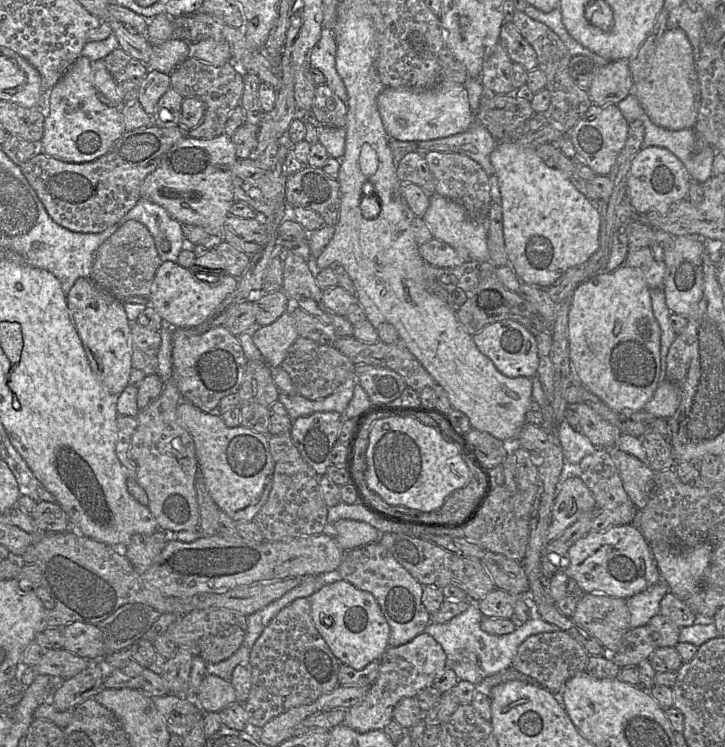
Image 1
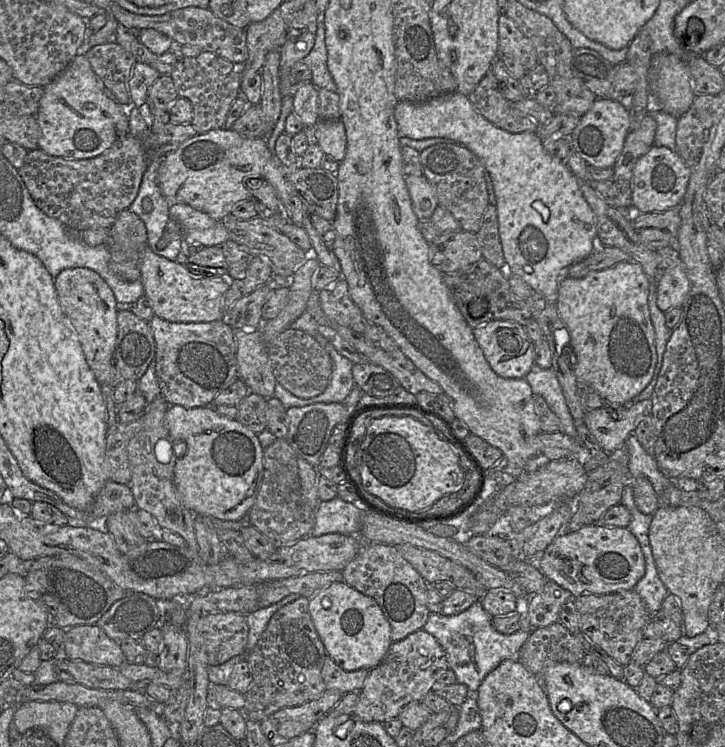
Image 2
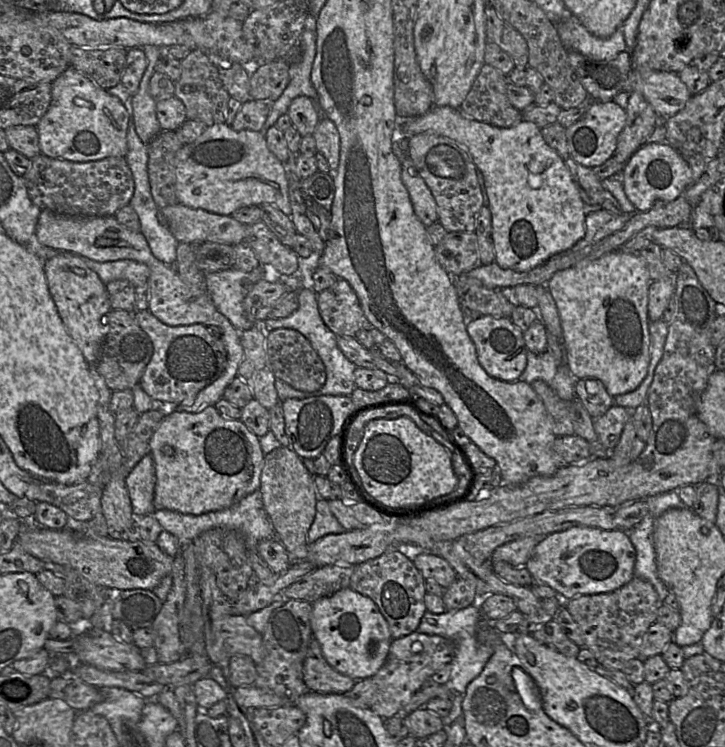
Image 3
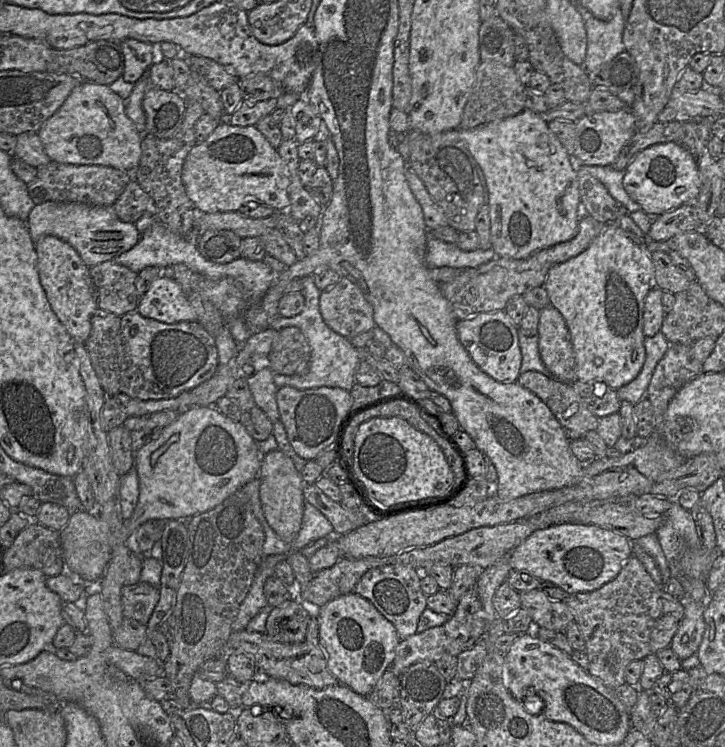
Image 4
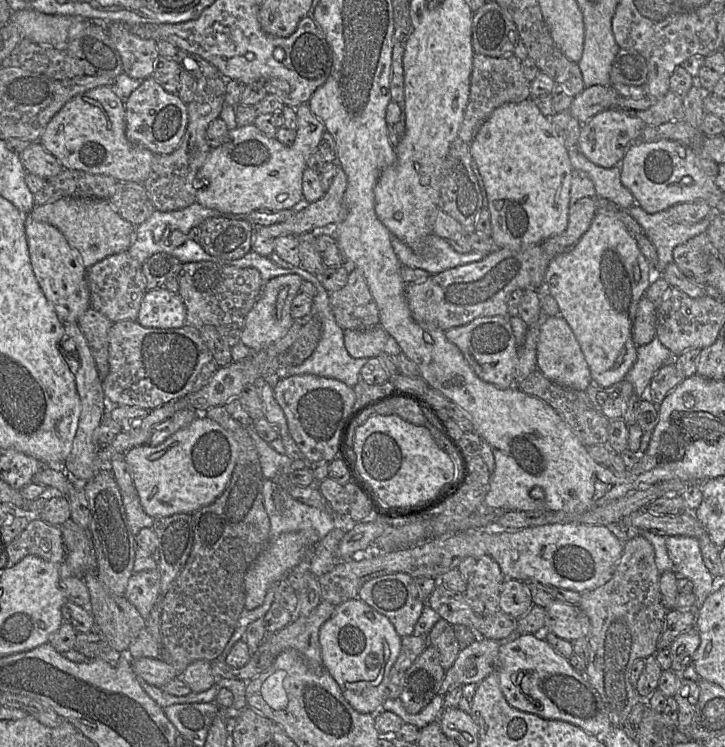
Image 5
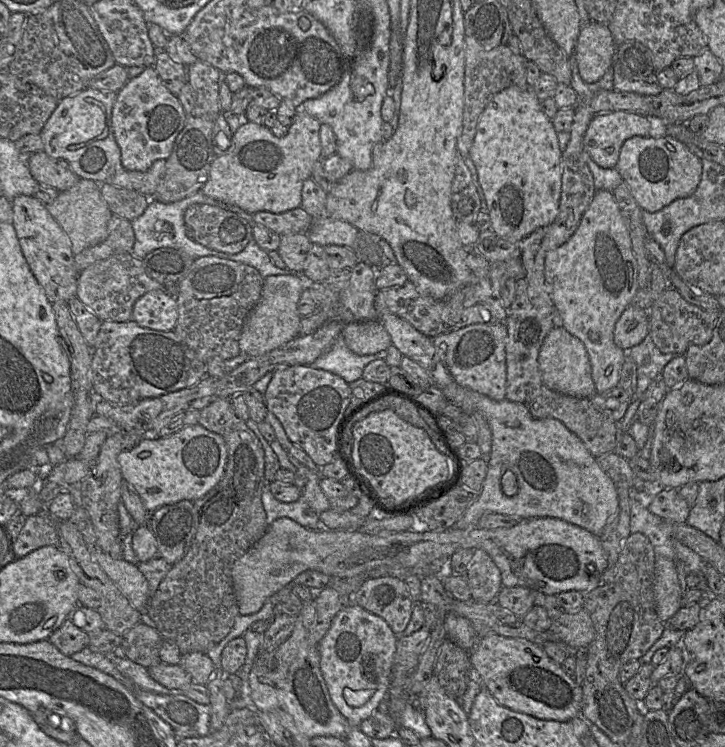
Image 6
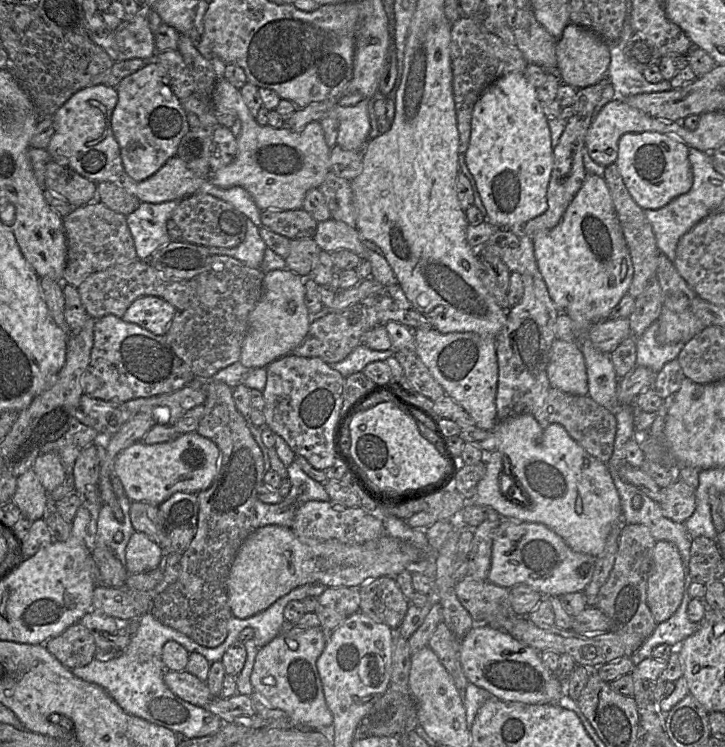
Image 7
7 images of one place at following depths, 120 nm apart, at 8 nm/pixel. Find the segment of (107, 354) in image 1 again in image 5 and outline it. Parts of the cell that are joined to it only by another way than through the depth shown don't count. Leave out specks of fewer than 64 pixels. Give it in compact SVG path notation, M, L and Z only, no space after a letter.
M24 216L29 259L34 276L61 322L78 323L78 319L90 307L90 294L86 269L77 250L66 241L54 226Z

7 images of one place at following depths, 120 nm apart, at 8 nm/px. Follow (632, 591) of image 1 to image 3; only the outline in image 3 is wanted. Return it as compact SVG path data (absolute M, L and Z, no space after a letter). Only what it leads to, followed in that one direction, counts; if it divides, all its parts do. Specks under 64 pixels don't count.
M574 526L548 534L534 548L525 567L532 575L552 587L563 601L580 595L612 592L634 577L636 550L623 529L603 530L587 526Z

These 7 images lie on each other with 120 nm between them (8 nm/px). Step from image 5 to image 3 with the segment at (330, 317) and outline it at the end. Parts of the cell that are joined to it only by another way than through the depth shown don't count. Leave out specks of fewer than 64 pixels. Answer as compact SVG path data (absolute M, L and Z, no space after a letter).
M305 284L298 290L298 297L299 307L291 315L281 319L268 317L263 323L259 323L259 325L266 334L275 329L286 328L297 330L304 335L310 341L312 347L325 365L326 382L320 390L314 392L304 392L296 390L284 381L276 378L275 388L277 390L280 403L291 398L304 399L321 395L351 396L352 392L356 388L354 371L357 366L343 354L337 344L337 335L335 335L322 320L318 311L317 293L310 285Z

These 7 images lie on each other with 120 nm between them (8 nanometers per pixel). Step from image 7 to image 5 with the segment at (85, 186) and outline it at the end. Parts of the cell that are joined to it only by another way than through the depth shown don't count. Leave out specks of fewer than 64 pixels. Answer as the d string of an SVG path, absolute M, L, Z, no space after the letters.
M39 141L30 143L18 155L26 172L42 179L47 180L63 170L59 161L46 151Z

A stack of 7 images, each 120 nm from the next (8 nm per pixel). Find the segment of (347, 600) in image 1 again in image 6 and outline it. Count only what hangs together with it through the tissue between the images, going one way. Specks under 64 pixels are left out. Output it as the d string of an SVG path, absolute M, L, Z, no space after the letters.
M350 603L334 617L318 644L320 670L330 698L352 729L378 710L385 711L397 640L383 618Z

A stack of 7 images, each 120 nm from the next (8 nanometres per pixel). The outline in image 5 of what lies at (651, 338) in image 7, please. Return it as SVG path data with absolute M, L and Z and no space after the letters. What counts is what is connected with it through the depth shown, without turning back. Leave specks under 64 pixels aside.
M655 337L650 343L637 347L637 357L634 365L626 375L641 399L650 399L649 385L654 374L667 362L675 357L661 341Z

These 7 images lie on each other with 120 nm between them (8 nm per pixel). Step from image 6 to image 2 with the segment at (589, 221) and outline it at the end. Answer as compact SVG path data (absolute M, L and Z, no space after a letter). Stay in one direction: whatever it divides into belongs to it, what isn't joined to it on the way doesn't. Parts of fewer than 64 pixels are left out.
M621 261L612 267L590 272L582 278L565 277L558 282L556 306L570 333L570 343L576 356L576 377L592 386L607 404L628 406L653 377L657 352L648 295L648 277L642 266L635 261Z

